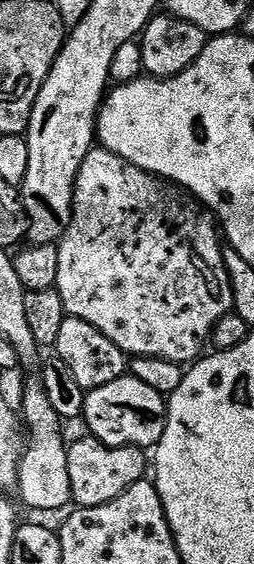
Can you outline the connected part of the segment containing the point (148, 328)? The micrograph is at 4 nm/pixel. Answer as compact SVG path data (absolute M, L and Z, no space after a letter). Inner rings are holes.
M93 148L85 156L85 160L77 172L71 219L67 225L67 231L64 232L57 245L59 255L57 256L55 289L59 291L68 315L85 320L85 324L93 324L93 328L97 328L97 332L109 336L109 340L113 340L113 344L117 344L117 348L121 348L128 356L164 358L180 364L194 363L204 353L203 345L206 342L208 345L209 339L214 335L216 324L224 316L232 313L235 304L233 288L229 280L229 272L225 268L224 243L221 241L216 219L208 213L202 202L188 194L182 186L176 186L174 182L166 178L159 178L155 174L145 172L141 168L129 164L129 160L123 160L121 156L108 150Z

